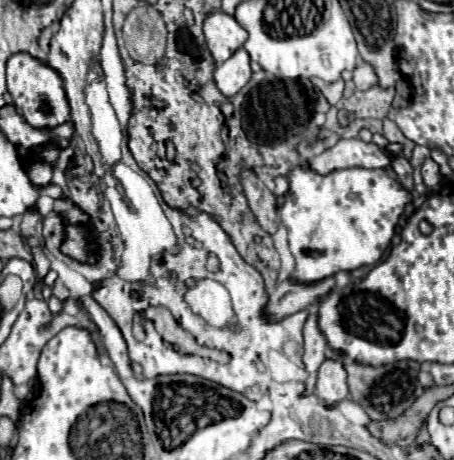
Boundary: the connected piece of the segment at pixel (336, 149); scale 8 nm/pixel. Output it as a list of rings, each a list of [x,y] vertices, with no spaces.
[[[341,138],[333,148],[311,160],[311,168],[319,174],[329,174],[339,168],[389,168],[395,156],[403,154],[401,144],[387,144],[379,148],[375,142],[363,142],[361,138]]]

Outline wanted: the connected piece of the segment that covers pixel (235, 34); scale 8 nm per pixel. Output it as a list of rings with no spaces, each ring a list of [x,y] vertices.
[[[223,10],[207,14],[203,22],[203,32],[205,32],[207,46],[217,64],[225,62],[247,40],[245,28],[241,28],[241,24],[237,24],[237,20],[225,14]]]

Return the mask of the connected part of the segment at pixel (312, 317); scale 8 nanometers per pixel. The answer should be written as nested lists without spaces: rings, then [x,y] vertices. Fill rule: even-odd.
[[[309,314],[307,322],[303,326],[303,336],[305,336],[303,362],[311,374],[307,380],[307,392],[313,392],[313,386],[317,380],[317,368],[321,366],[321,360],[325,360],[325,350],[327,350],[327,340],[317,326],[317,314]]]

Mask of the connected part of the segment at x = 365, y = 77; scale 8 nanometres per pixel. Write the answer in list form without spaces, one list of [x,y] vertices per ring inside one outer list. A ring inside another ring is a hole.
[[[359,62],[357,68],[353,70],[353,82],[355,82],[357,90],[369,90],[371,86],[375,86],[377,74],[375,74],[373,66],[367,64],[367,62]]]

